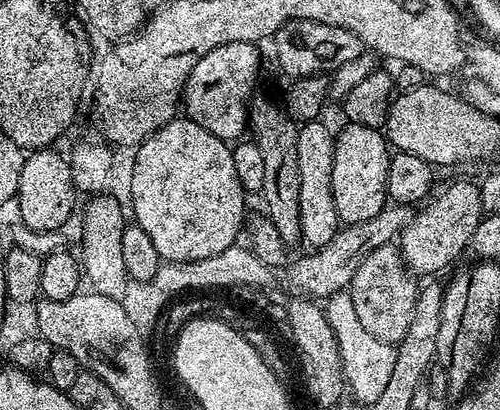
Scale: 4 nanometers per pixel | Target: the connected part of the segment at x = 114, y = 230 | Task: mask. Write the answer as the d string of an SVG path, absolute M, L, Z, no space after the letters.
M110 193L92 195L83 214L83 240L79 258L82 262L82 273L90 287L101 296L112 300L122 300L129 295L131 279L123 264L123 258L118 256L118 247L121 244L127 220L123 218L120 202Z

